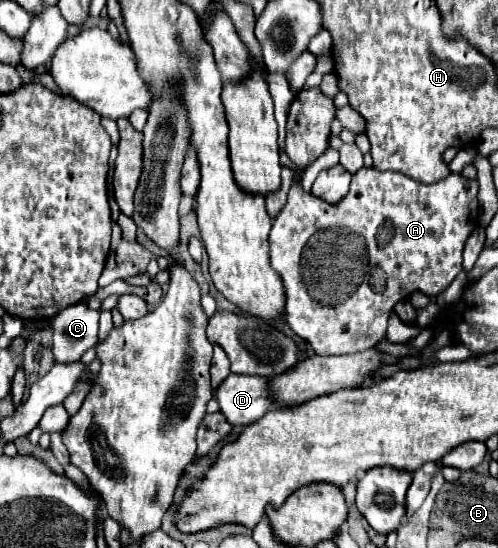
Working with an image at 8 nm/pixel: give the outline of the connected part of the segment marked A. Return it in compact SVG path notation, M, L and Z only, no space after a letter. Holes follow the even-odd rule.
M360 168L352 176L350 192L340 204L328 204L302 192L300 178L288 194L288 204L276 216L268 238L270 264L278 272L286 290L286 322L300 338L308 340L320 356L354 354L376 346L386 336L388 316L398 300L420 290L438 296L462 270L462 250L466 238L479 225L476 180L450 174L436 184L420 184L404 174ZM312 238L312 272L304 262L304 250Z

